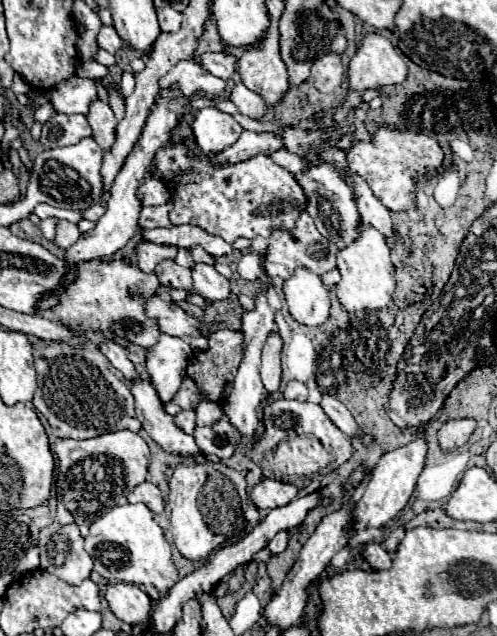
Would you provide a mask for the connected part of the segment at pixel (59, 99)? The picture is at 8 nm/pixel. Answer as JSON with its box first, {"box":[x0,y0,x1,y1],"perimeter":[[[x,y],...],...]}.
{"box":[50,76,96,114],"perimeter":[[[72,76],[50,90],[50,104],[60,114],[86,114],[90,100],[96,100],[96,84],[90,78]]]}

